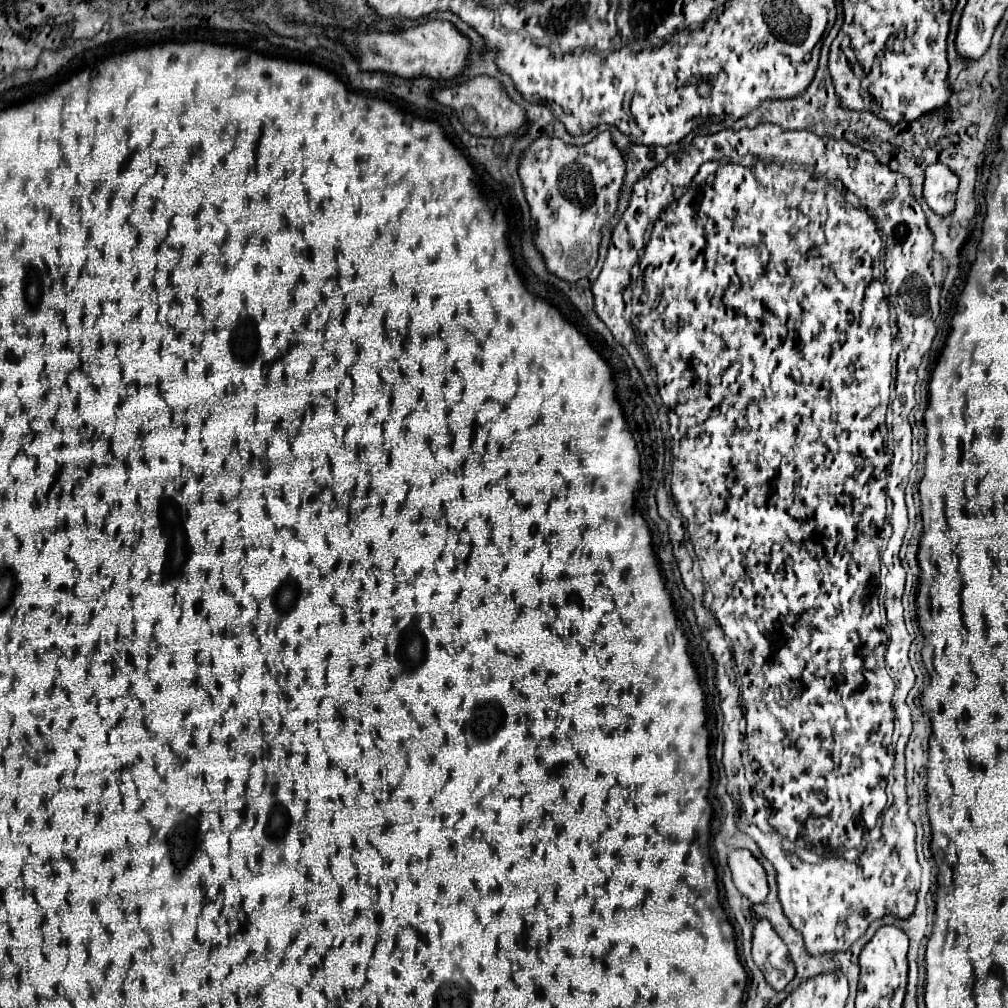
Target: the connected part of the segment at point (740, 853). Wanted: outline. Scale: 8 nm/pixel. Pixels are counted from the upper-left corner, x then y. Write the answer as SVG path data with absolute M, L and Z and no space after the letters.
M738 849L730 855L730 869L734 885L742 895L746 895L752 903L764 903L768 897L768 881L766 871L760 861L746 849Z

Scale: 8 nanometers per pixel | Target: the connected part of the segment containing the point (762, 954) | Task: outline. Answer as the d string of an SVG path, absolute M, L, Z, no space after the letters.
M760 919L754 925L752 957L774 991L782 991L794 979L794 965L788 947L766 919Z

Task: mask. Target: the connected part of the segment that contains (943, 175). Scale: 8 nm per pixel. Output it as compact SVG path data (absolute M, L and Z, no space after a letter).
M930 165L926 169L924 201L936 215L944 217L954 211L956 191L958 191L958 177L946 165Z

